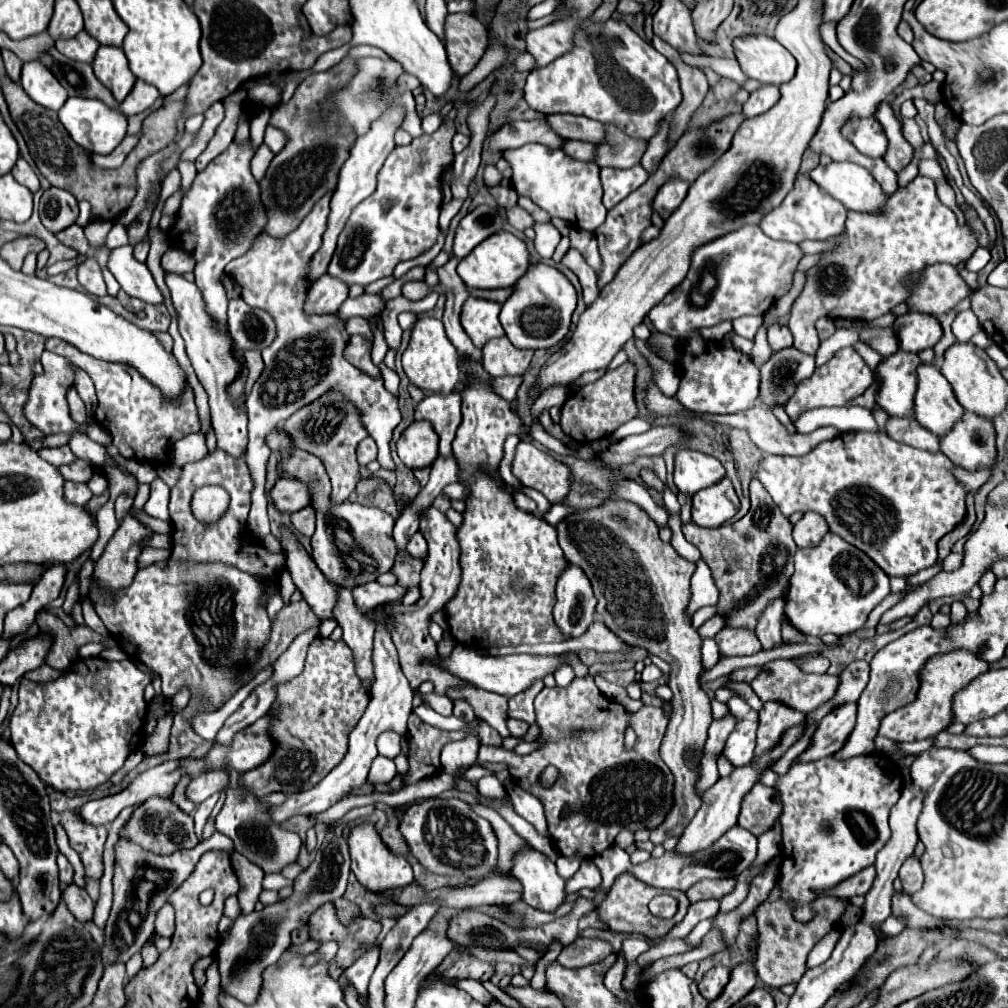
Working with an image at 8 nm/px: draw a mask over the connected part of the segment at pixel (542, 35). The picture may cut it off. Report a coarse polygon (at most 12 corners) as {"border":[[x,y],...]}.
{"border":[[560,20],[526,34],[526,50],[544,68],[572,48],[576,24]]}

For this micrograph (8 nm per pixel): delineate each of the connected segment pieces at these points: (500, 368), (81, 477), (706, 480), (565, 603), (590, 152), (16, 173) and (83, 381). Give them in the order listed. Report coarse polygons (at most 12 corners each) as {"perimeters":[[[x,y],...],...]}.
{"perimeters":[[[506,336],[482,350],[490,376],[522,376],[532,350],[518,350]],[[86,460],[60,466],[58,472],[72,482],[88,482],[92,466]],[[676,454],[674,484],[686,496],[720,482],[714,456]],[[568,564],[556,582],[554,620],[572,638],[594,622],[586,572]],[[564,140],[562,150],[576,160],[592,160],[594,144]],[[18,158],[12,176],[36,192],[38,176],[24,158]],[[76,368],[76,390],[88,404],[88,422],[96,408],[94,384],[84,370]]]}

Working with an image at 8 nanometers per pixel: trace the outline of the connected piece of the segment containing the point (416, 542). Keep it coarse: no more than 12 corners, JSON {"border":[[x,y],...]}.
{"border":[[412,536],[408,542],[408,554],[418,560],[428,556],[428,544],[424,536]]}

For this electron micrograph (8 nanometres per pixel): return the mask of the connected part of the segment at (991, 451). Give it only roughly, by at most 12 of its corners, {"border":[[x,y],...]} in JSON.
{"border":[[972,412],[944,436],[942,452],[960,468],[990,468],[992,422]]}

